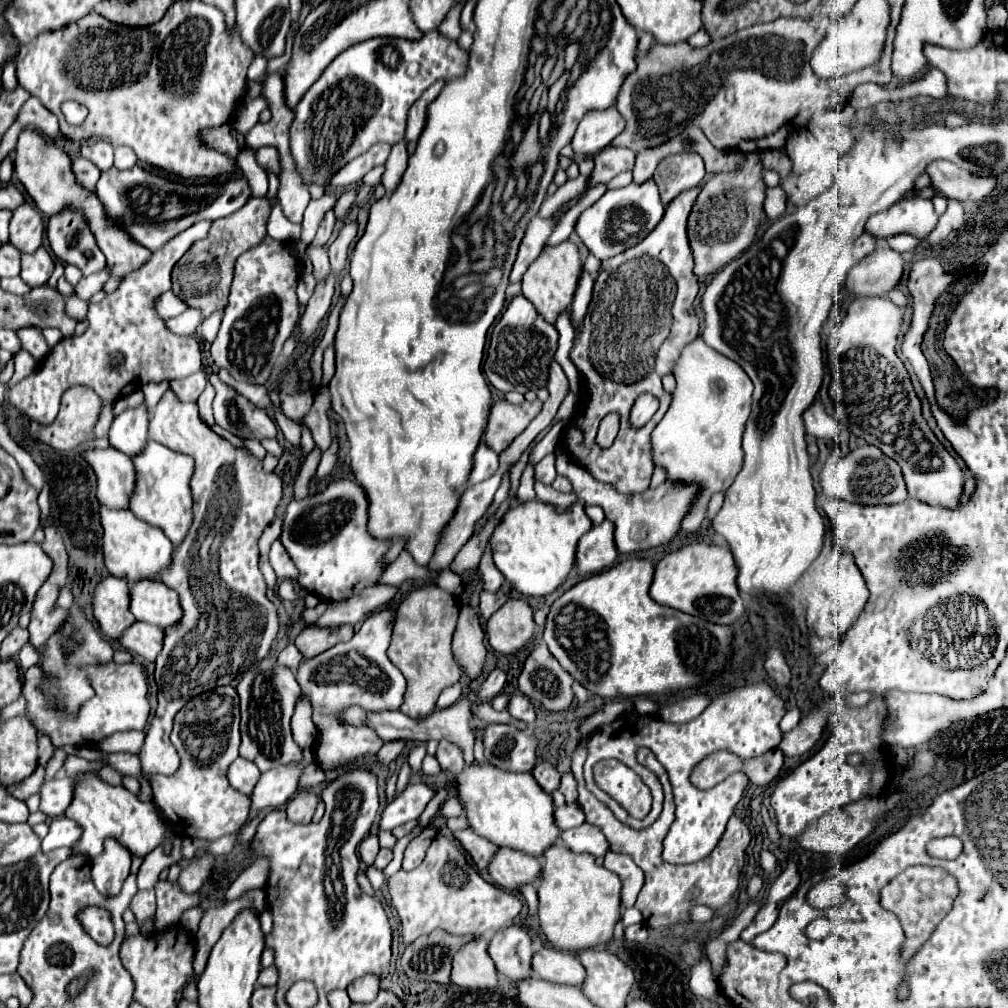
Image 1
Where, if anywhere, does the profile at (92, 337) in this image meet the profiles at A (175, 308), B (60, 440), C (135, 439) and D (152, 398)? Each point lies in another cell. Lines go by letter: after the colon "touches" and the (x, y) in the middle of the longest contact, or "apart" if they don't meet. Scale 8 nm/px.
A: touches (155, 305)
B: touches (60, 405)
C: touches (109, 426)
D: touches (154, 381)

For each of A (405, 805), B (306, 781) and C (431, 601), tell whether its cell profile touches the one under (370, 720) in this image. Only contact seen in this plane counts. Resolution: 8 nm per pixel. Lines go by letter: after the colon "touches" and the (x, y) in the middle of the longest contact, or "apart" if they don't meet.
A: apart
B: apart
C: touches (416, 717)

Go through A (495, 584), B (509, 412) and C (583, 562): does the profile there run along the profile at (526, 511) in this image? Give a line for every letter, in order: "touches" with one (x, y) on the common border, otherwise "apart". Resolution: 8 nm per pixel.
A: touches (495, 564)
B: apart
C: touches (577, 546)

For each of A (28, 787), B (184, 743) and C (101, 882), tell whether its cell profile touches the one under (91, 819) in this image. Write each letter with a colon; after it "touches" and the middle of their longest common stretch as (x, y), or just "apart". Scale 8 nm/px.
A: apart
B: touches (164, 818)
C: touches (116, 842)

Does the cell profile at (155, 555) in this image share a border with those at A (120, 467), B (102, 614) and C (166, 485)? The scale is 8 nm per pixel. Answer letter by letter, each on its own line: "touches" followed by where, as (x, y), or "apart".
A: touches (114, 509)
B: touches (120, 577)
C: touches (152, 525)

